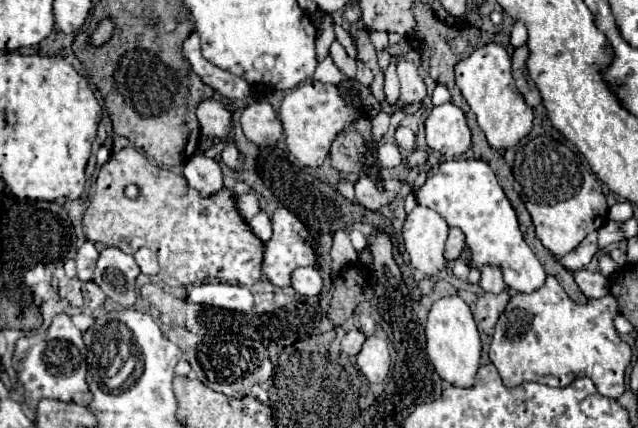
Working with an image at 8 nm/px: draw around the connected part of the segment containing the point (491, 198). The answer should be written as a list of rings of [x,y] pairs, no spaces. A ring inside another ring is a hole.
[[[477,158],[441,162],[437,174],[429,176],[417,190],[417,202],[433,208],[449,226],[465,234],[467,248],[471,250],[471,268],[481,270],[485,264],[501,268],[505,284],[515,292],[535,292],[543,286],[543,266],[523,240],[517,214],[487,162]]]

